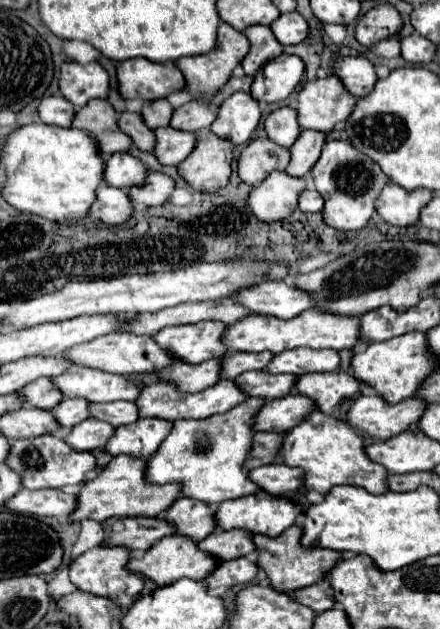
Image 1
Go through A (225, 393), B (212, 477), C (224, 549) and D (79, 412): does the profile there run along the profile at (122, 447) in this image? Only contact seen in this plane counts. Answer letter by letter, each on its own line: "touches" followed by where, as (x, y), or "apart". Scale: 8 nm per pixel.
A: touches (155, 418)
B: touches (160, 442)
C: apart
D: apart

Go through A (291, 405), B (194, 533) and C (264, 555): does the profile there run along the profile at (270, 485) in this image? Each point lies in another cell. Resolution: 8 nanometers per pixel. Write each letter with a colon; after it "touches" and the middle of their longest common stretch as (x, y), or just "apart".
A: apart
B: apart
C: apart

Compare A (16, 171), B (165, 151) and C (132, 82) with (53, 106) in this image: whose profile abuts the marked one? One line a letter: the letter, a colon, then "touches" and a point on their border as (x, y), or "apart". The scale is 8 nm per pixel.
A: touches (55, 125)
B: apart
C: apart

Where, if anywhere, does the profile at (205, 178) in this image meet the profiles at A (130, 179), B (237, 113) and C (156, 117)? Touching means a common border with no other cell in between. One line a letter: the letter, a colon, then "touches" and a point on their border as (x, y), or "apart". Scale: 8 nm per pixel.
A: apart
B: touches (221, 136)
C: apart

